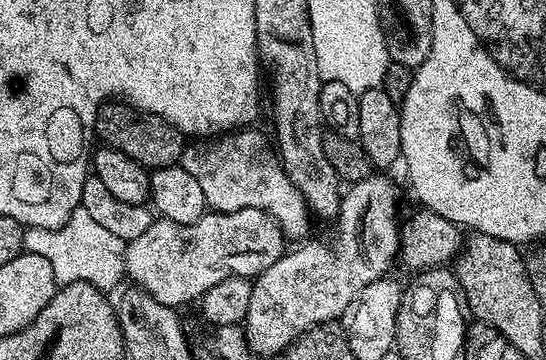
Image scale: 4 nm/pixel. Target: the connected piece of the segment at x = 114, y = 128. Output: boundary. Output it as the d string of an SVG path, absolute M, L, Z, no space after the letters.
M110 100L97 109L96 137L102 138L104 145L110 150L118 150L139 165L150 171L164 166L175 166L181 161L181 154L187 145L186 135L175 129L159 114L147 114L144 110L137 110L117 100Z

